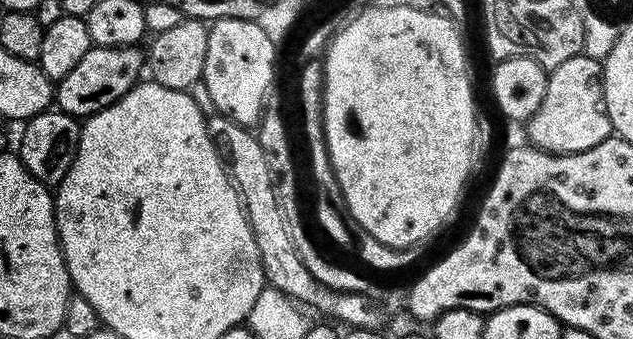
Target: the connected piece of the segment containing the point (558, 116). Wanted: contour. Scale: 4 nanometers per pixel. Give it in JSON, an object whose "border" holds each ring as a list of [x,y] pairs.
{"border":[[[584,55],[572,57],[552,69],[548,79],[543,103],[527,122],[528,144],[548,153],[578,153],[595,147],[595,143],[603,143],[613,133],[613,124],[605,110],[602,62]]]}

